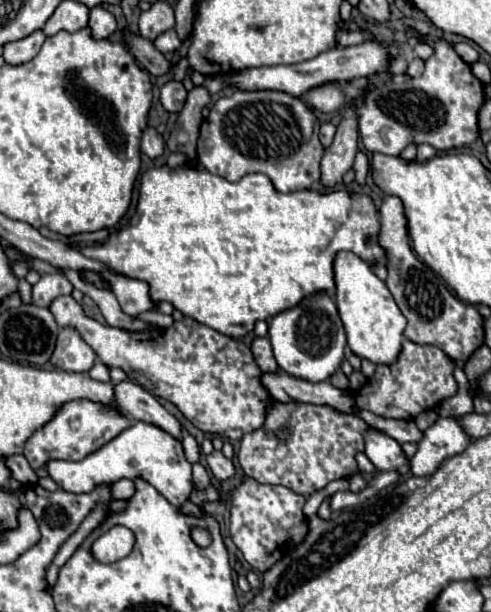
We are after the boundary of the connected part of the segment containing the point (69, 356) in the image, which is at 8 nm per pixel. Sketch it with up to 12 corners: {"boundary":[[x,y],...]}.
{"boundary":[[62,328],[54,368],[88,372],[96,354],[74,328]]}

